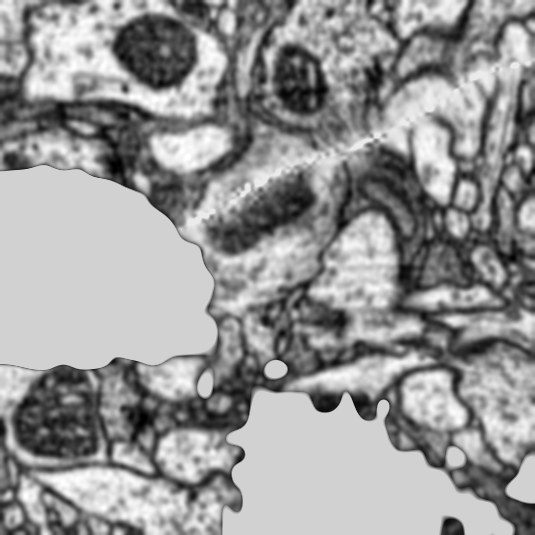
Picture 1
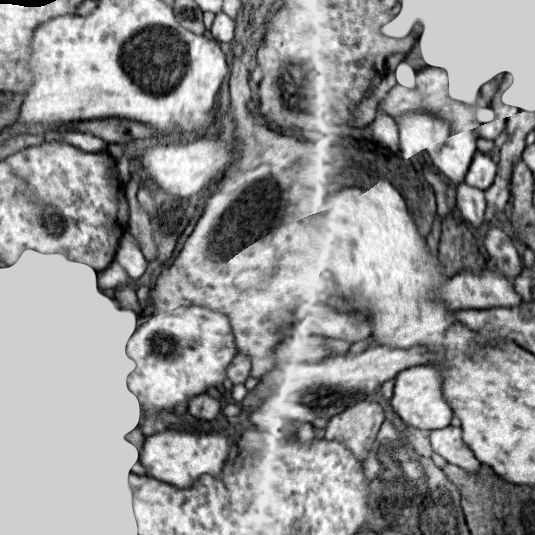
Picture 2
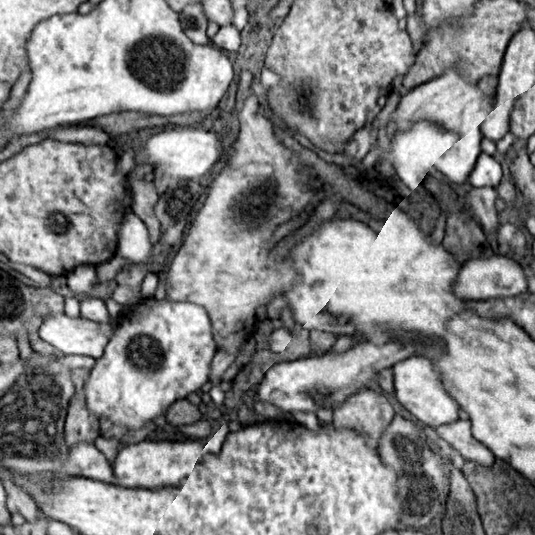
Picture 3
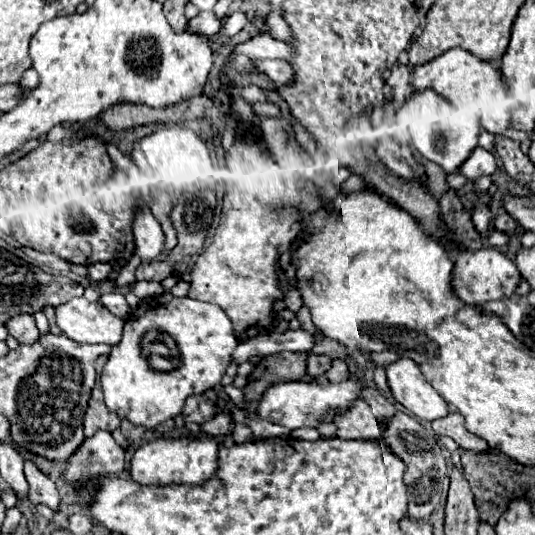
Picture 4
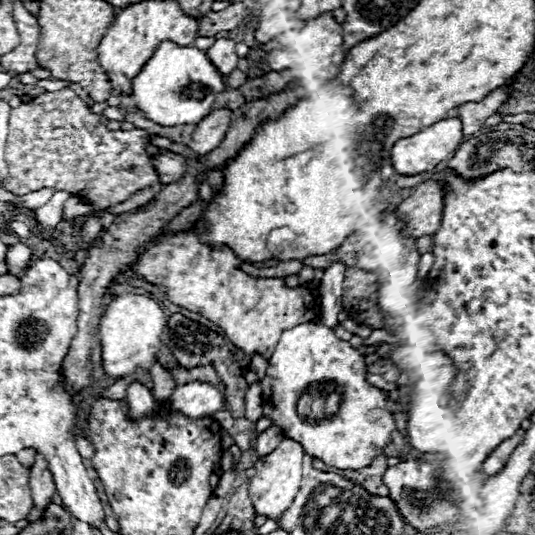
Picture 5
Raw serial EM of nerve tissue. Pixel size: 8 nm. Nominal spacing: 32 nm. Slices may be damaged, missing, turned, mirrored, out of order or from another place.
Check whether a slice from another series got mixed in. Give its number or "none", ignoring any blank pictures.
none

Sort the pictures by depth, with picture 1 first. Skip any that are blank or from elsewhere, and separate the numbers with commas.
1, 2, 3, 4, 5

